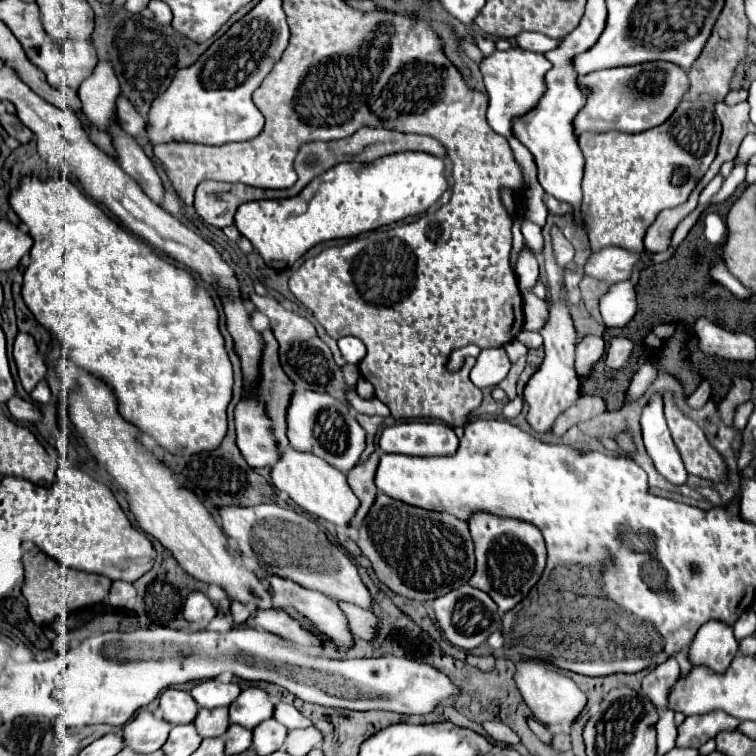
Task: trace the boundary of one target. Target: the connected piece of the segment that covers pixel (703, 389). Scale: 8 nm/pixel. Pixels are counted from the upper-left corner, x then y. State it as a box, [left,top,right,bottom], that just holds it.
[687,382,711,410]

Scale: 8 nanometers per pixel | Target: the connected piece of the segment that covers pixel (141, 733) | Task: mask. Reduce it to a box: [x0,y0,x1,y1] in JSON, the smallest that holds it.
[123,710,171,754]

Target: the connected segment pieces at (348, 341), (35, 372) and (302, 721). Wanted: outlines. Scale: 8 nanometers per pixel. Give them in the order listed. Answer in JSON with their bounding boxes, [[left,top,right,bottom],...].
[[339,336,365,366],[13,334,47,394],[277,702,313,730]]

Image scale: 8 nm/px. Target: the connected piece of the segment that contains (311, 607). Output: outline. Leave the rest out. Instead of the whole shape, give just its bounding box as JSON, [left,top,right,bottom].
[267,574,353,650]

